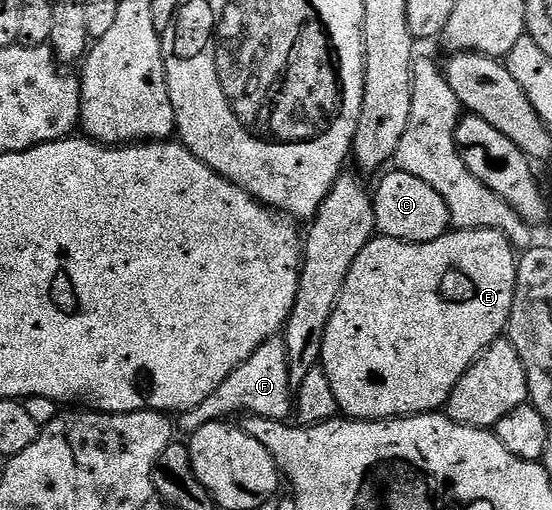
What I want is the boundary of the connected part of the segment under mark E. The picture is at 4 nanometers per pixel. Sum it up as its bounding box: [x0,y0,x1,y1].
[320,229,518,421]

